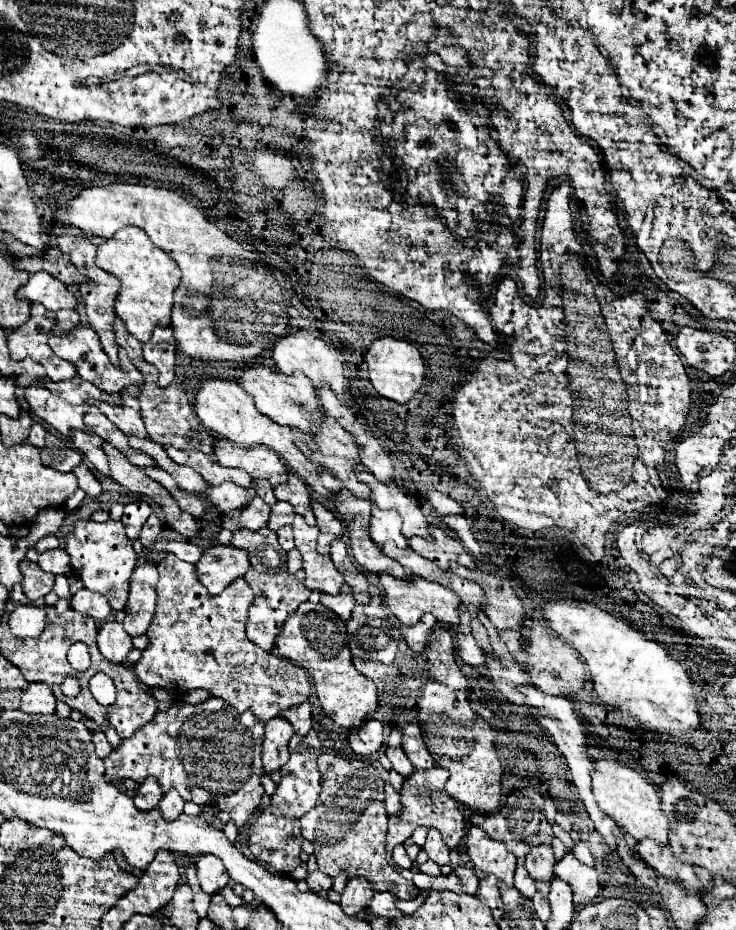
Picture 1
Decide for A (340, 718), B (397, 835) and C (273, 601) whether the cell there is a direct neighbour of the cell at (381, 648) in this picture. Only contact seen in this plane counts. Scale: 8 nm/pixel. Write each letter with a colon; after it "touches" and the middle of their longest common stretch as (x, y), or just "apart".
A: touches (349, 638)
B: apart
C: apart

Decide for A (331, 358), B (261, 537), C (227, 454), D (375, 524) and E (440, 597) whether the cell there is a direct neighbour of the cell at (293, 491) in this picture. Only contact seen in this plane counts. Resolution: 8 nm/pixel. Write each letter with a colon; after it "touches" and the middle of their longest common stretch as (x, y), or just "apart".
A: apart
B: apart
C: touches (283, 482)
D: apart
E: apart

